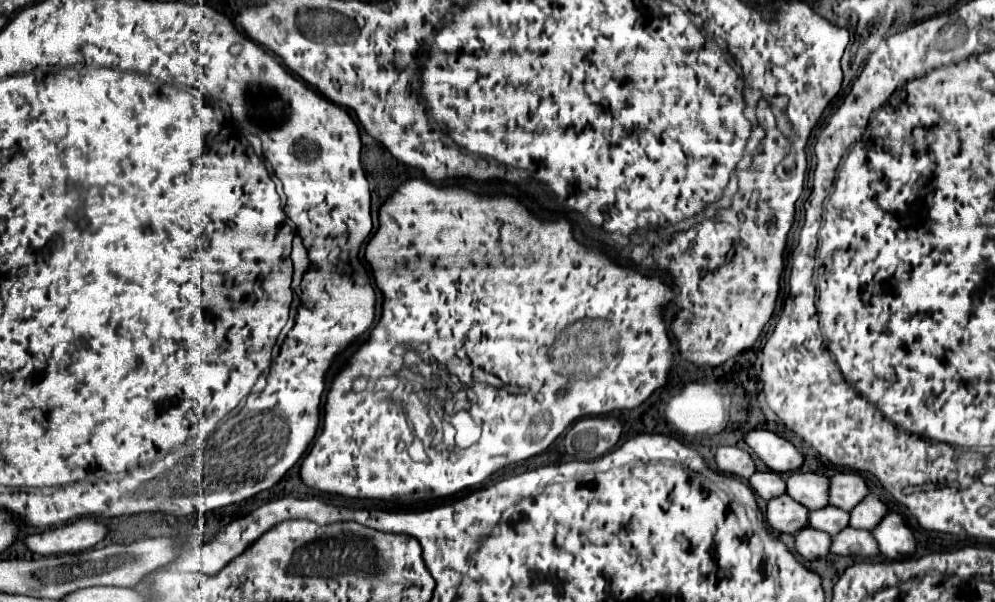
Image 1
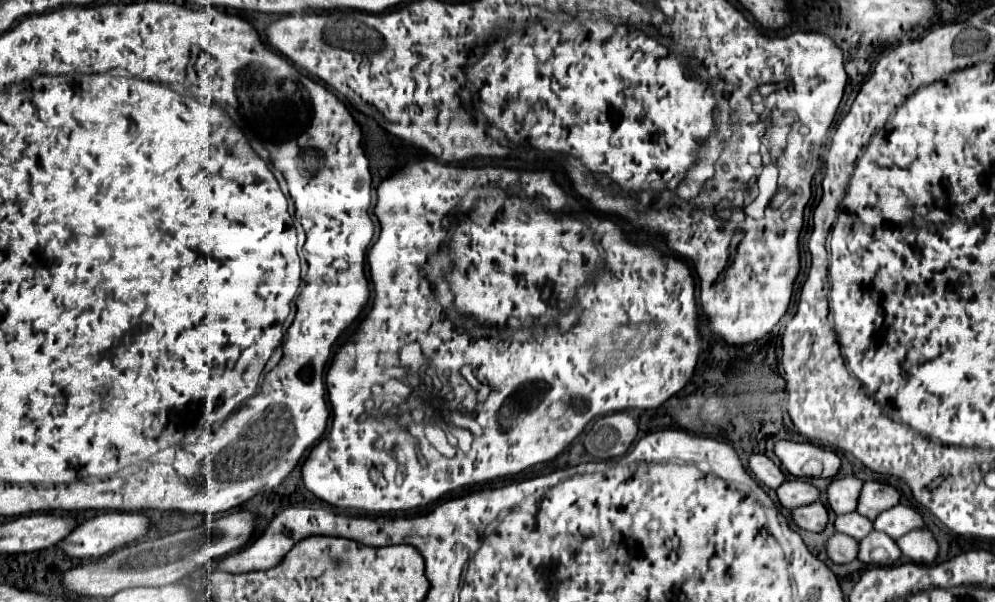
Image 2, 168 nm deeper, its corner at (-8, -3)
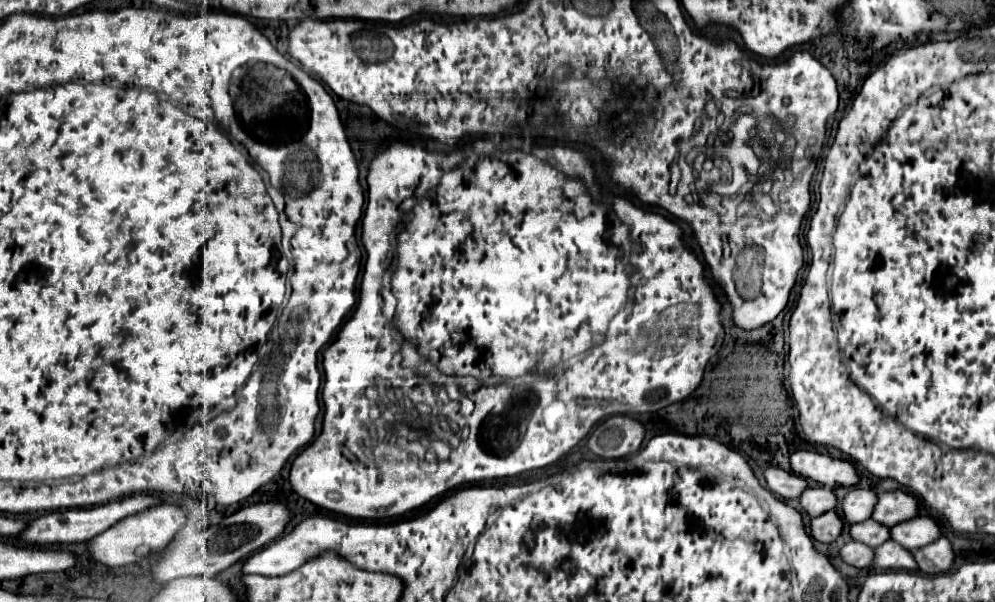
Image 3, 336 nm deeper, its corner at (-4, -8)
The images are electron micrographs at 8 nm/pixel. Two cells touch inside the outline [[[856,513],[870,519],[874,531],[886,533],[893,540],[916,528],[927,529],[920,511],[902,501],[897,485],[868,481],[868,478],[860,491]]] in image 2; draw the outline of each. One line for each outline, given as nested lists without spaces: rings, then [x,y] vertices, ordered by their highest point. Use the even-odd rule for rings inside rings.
[[[865,479],[863,490],[860,491],[859,504],[856,513],[875,520],[876,516],[902,501],[902,493],[897,485],[887,485],[879,481]]]
[[[903,501],[876,516],[872,526],[874,531],[886,533],[893,540],[900,539],[900,536],[907,535],[916,528],[927,529],[920,511]]]

